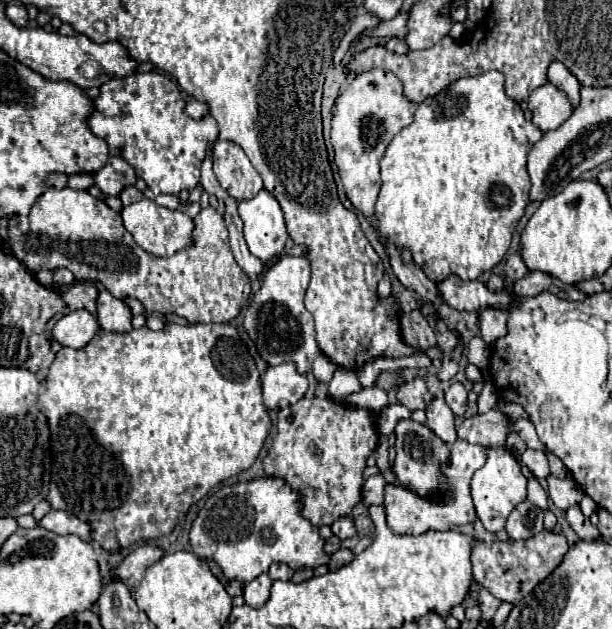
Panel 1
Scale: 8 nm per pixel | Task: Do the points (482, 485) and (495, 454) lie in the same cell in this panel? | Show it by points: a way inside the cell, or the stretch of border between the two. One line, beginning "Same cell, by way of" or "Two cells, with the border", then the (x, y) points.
Same cell, by way of (493, 471)

